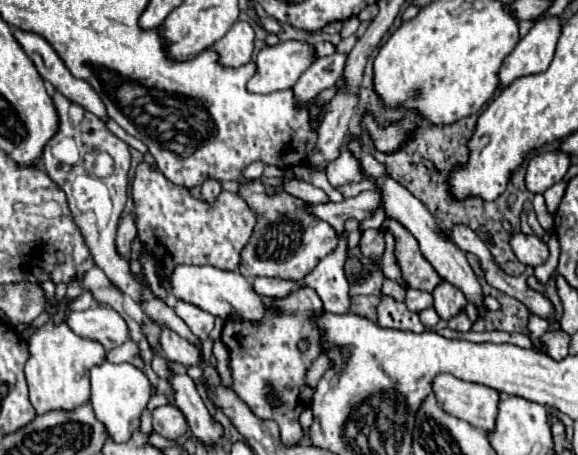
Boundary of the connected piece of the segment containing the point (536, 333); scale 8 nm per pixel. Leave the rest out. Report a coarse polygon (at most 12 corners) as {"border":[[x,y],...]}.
{"border":[[530,316],[528,328],[534,344],[540,346],[548,330],[556,324],[548,324],[540,316]]}

